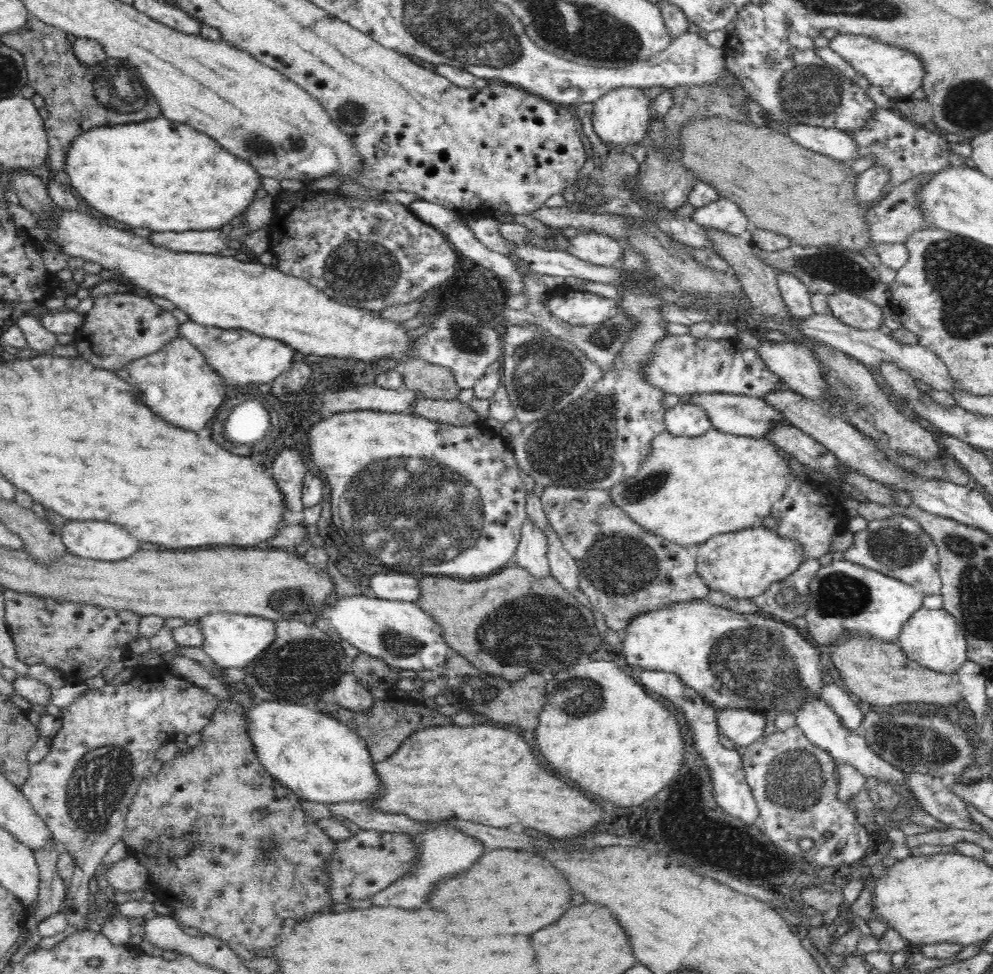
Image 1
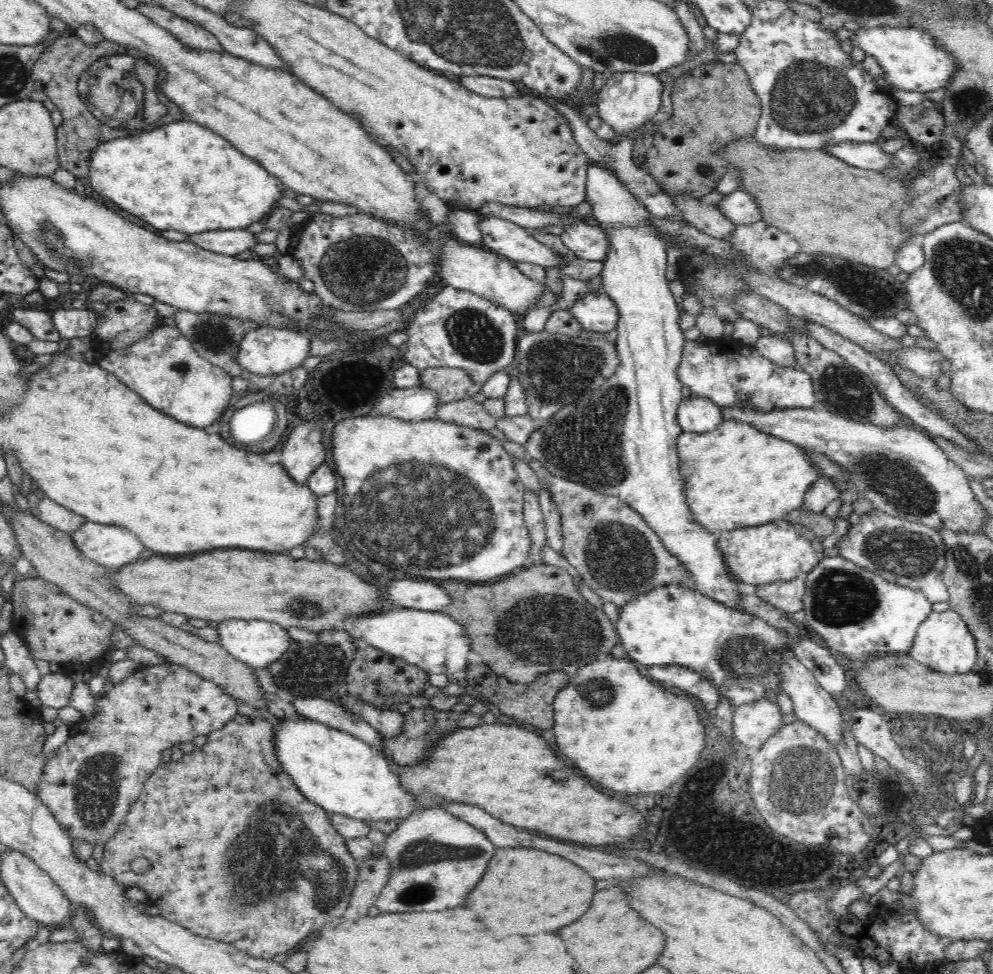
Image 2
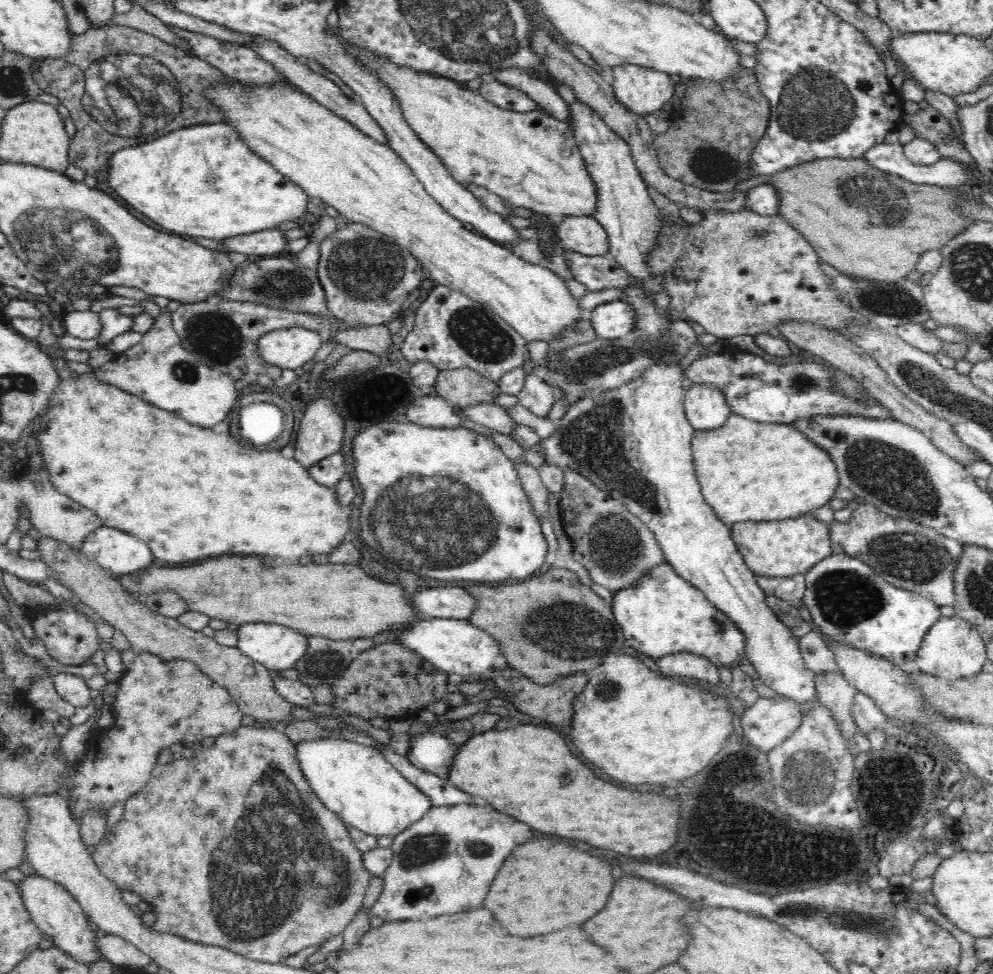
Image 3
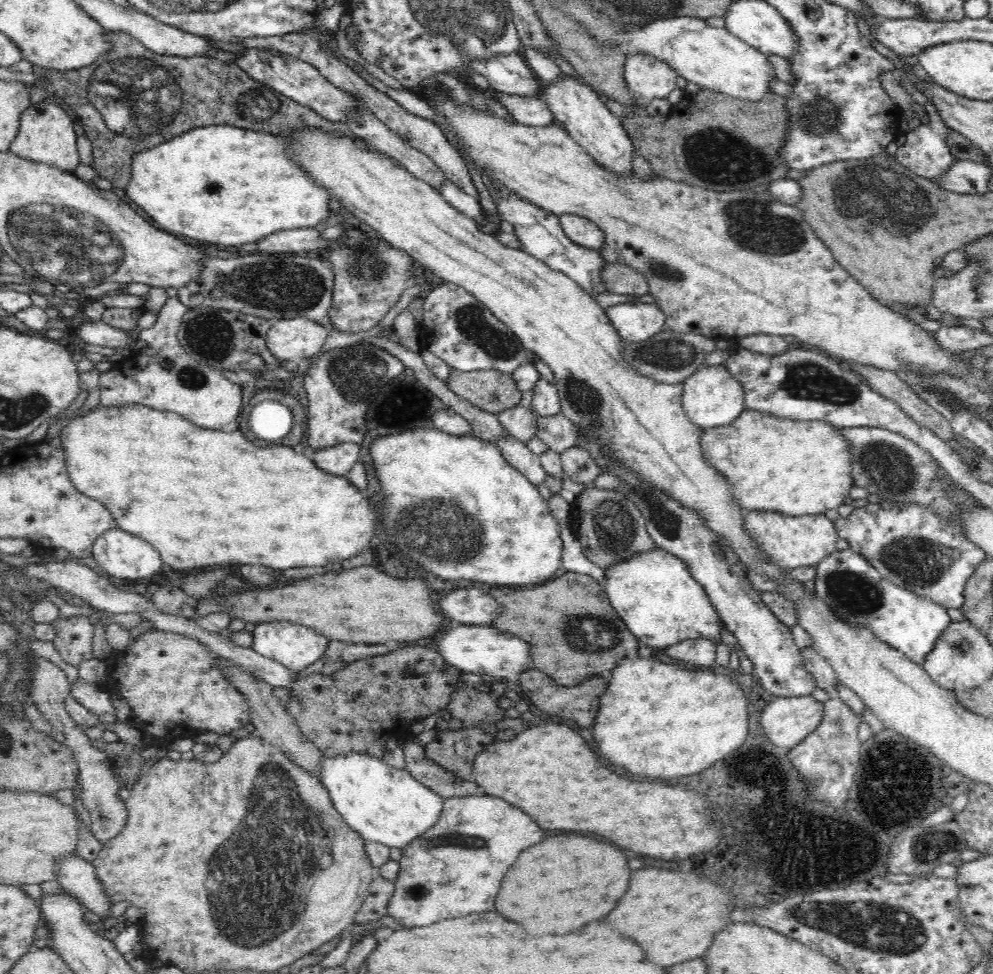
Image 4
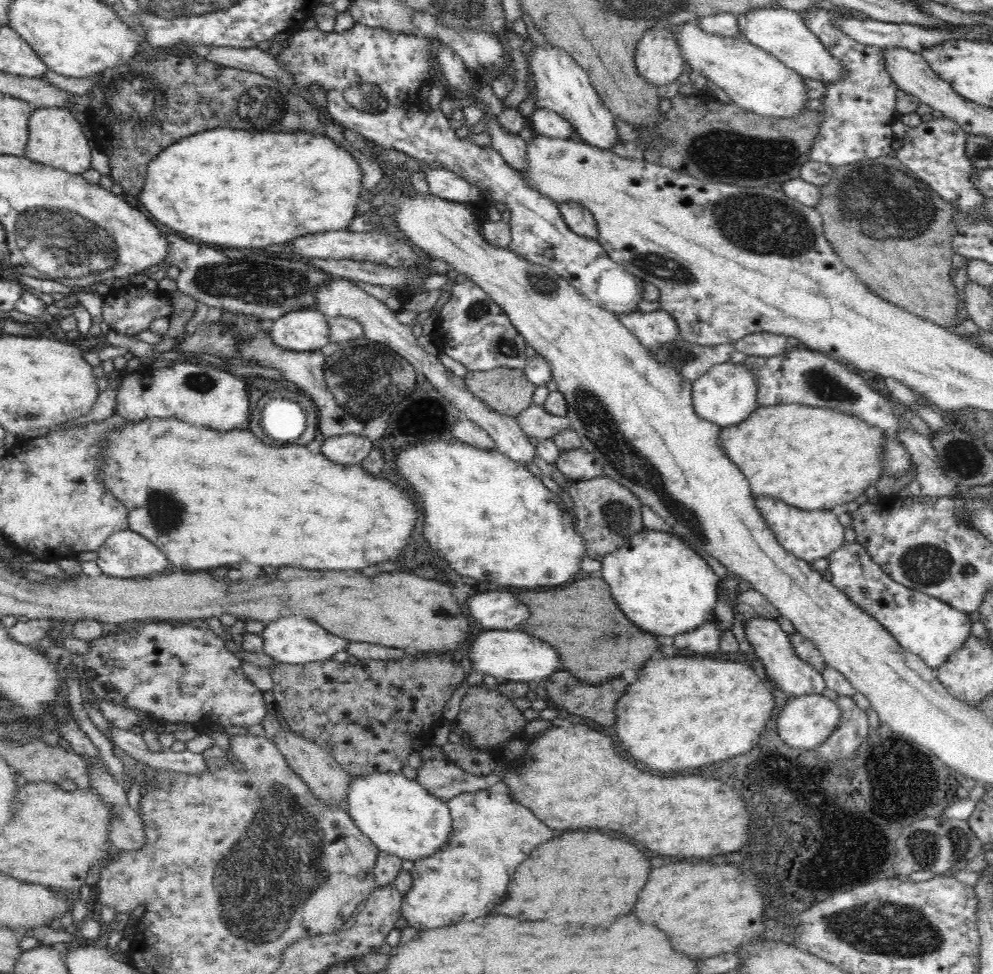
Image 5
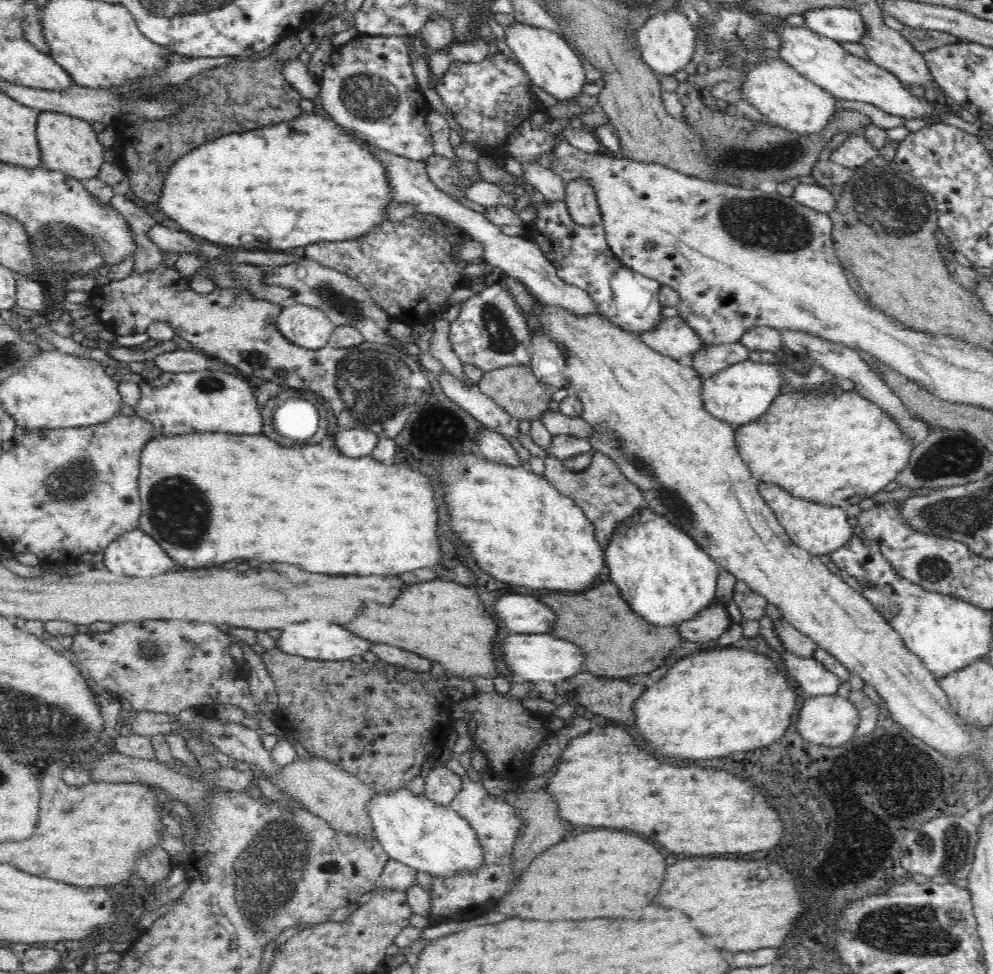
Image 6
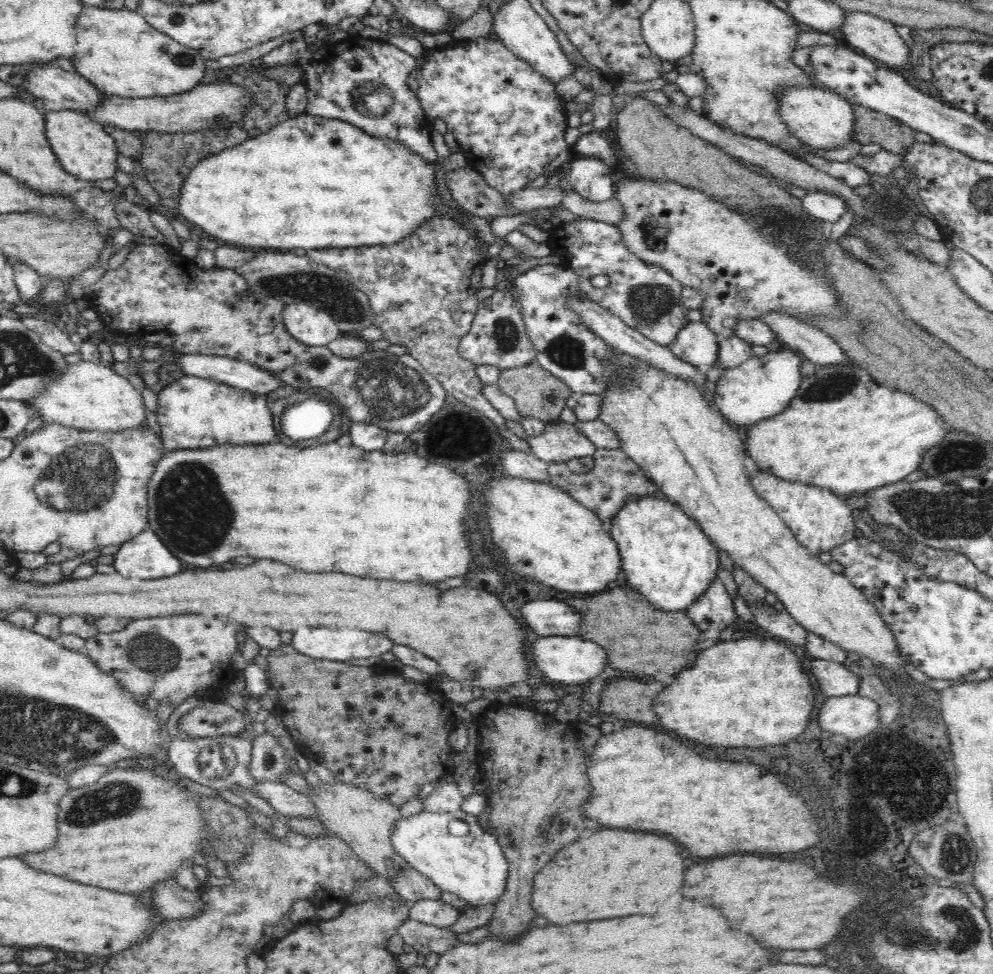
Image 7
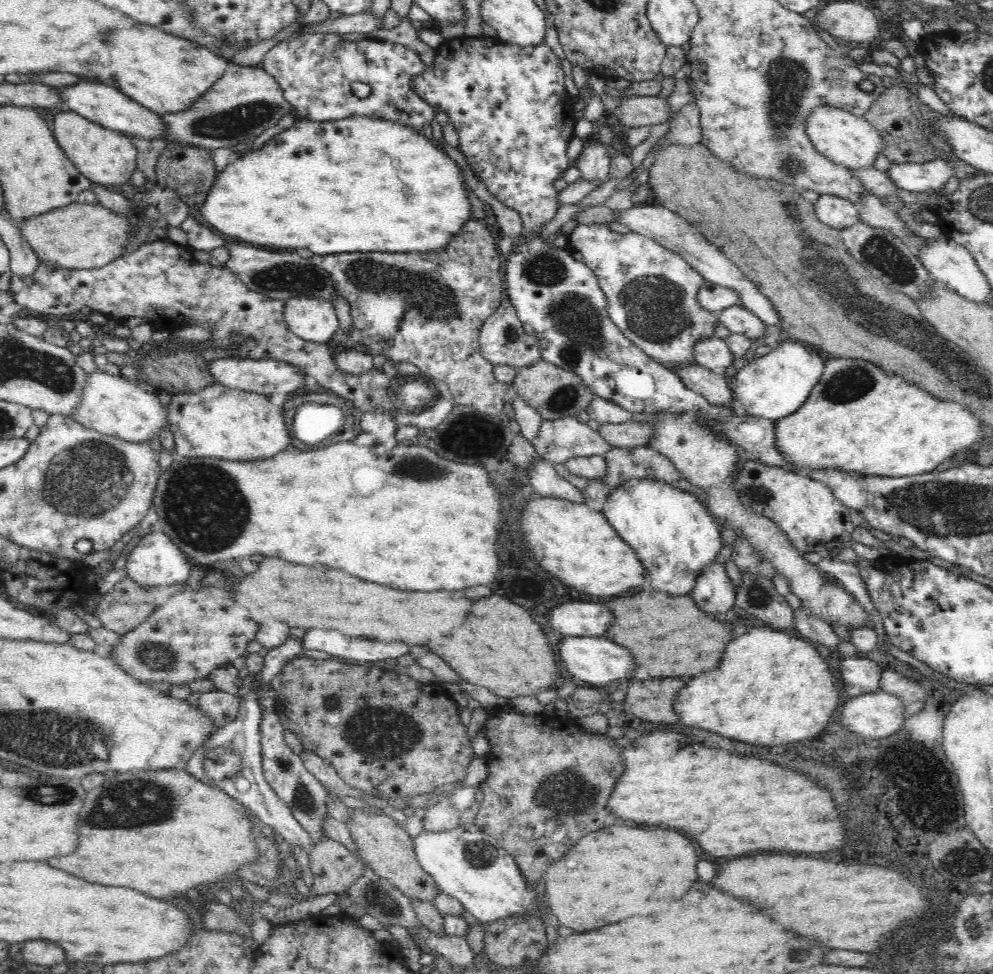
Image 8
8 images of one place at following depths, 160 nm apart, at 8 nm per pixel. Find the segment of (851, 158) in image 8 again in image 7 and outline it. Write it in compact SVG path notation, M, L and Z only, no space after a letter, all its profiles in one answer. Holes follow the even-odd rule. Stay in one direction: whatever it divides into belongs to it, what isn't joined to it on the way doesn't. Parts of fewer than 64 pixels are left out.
M790 85L778 99L778 112L789 131L814 149L843 148L852 142L855 133L853 105L838 93L822 87L796 87Z

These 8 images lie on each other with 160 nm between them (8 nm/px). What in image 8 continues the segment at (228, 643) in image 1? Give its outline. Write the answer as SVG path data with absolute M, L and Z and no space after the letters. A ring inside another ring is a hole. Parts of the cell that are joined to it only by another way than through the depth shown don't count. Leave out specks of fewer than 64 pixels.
M308 629L301 640L306 650L322 650L332 656L354 661L382 664L386 658L398 658L408 652L408 646L402 642L380 642L340 634L333 629Z

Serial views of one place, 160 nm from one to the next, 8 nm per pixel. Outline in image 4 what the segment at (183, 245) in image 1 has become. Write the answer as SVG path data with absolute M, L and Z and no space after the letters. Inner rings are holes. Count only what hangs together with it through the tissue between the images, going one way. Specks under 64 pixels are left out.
M297 228L294 230L282 230L276 234L270 234L268 238L260 238L260 242L256 242L258 252L260 253L275 253L289 252L298 253L303 251L316 251L324 256L328 252L327 248L329 240L322 240L319 237L319 232L310 228Z

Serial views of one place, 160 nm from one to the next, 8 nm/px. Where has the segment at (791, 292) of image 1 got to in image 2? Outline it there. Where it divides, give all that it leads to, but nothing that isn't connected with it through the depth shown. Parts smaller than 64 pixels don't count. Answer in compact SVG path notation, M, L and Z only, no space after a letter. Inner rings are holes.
M805 319L805 324L807 324L807 332L809 332L810 337L814 337L824 347L840 354L850 365L855 366L859 372L866 374L874 382L874 385L877 386L877 390L887 400L888 404L897 412L902 413L904 418L910 420L913 426L923 430L930 437L941 436L944 440L953 442L965 448L968 452L977 452L974 442L968 441L952 424L945 422L941 416L932 413L928 408L924 407L922 402L907 390L890 365L884 364L879 358L876 358L873 354L864 350L864 348L857 346L854 342L842 337L842 335L829 331L824 325L810 321L810 319Z

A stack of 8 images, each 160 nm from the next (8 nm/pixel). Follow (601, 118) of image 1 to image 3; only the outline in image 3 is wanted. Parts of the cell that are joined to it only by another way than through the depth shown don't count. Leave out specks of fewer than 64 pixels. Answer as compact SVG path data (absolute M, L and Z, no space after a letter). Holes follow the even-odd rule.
M624 64L614 66L614 82L611 84L616 100L621 102L630 112L634 114L647 115L668 106L668 100L674 92L675 83L670 79L670 75L658 72L645 66L634 64Z

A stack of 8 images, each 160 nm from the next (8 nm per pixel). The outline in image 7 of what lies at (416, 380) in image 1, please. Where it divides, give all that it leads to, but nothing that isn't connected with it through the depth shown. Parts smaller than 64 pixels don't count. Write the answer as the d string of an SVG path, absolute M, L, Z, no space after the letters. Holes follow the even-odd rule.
M536 362L502 370L498 385L502 394L514 399L516 409L522 418L538 418L547 423L560 419L562 410L566 408L566 399L572 394L564 382L552 377L552 374L542 369Z

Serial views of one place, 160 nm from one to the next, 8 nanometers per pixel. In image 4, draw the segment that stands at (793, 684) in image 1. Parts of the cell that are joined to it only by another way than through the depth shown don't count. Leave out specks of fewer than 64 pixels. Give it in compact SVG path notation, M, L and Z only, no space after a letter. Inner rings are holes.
M657 546L605 572L605 593L614 610L630 633L638 637L643 648L650 646L650 649L665 649L678 642L698 638L719 643L725 626L718 611L703 586L692 578L687 564L673 554Z

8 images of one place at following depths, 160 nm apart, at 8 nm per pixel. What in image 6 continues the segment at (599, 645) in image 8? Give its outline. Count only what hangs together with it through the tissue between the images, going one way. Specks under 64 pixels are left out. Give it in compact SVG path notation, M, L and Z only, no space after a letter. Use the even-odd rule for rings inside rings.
M508 634L500 642L502 660L516 676L532 682L544 681L557 684L581 672L585 663L585 654L573 642L544 634Z

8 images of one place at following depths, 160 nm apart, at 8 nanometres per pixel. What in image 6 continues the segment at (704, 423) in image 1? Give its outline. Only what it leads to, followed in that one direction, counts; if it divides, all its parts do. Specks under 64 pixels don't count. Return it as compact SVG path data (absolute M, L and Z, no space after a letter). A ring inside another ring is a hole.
M766 357L763 362L738 362L703 380L701 395L704 409L714 418L728 424L743 425L758 420L762 414L766 414L766 410L772 406L772 401L780 395L779 392L784 386L780 375L784 364L776 361Z

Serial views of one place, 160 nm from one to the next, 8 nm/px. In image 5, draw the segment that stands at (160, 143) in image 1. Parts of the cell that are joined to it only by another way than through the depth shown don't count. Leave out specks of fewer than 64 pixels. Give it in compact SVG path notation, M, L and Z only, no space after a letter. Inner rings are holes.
M210 129L181 138L176 144L160 151L147 166L146 180L143 182L142 192L139 194L143 208L148 210L160 224L169 226L172 232L180 232L184 236L193 238L202 244L222 244L230 248L262 248L270 244L284 244L298 236L314 234L314 232L330 232L330 230L344 230L348 222L356 214L356 204L360 197L362 184L362 169L342 146L336 144L324 134L310 134L309 132L266 132L262 130L249 131L240 129Z

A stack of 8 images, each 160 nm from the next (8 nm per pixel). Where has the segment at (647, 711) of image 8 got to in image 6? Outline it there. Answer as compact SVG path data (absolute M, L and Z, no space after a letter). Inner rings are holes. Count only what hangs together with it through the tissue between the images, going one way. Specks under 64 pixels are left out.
M588 672L575 674L567 679L567 682L566 692L571 692L571 694L566 695L566 699L573 704L579 703L594 714L610 718L610 720L626 722L628 725L635 722L633 704L637 701L639 694L646 688L645 684L631 684L627 681L627 678L608 678L606 676L596 676Z

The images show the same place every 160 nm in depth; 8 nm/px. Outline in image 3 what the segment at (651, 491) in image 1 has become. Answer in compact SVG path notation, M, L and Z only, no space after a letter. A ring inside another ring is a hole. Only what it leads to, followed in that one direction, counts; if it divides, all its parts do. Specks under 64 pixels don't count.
M732 415L719 428L694 431L691 449L704 500L728 526L748 520L786 520L806 515L811 510L828 504L840 485L840 476L830 455L798 429L794 429L792 424L757 422Z

